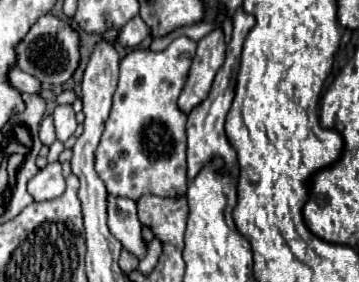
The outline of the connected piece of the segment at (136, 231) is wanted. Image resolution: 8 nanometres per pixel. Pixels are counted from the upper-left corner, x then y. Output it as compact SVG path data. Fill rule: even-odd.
M109 197L109 231L121 241L123 249L139 261L147 255L147 243L141 235L141 221L137 217L137 205L131 199Z

